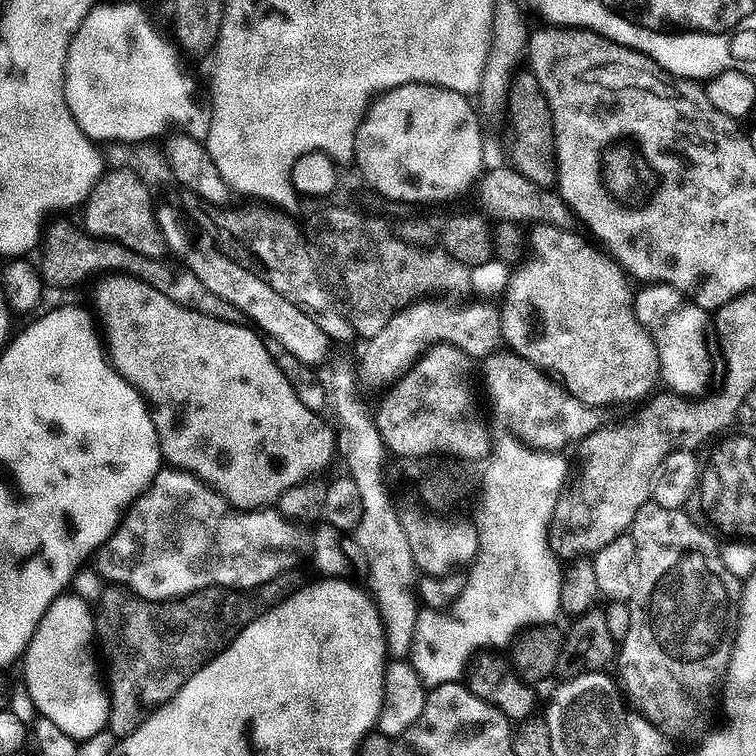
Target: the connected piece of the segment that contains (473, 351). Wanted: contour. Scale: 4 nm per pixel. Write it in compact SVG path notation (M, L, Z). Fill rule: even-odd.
M424 298L419 301L415 301L409 305L405 305L404 307L401 307L396 313L391 313L389 315L389 318L386 322L386 326L382 328L376 335L372 335L367 337L366 339L363 339L362 341L359 341L360 343L356 350L358 352L358 366L356 365L356 373L357 373L357 379L361 381L361 383L364 385L366 384L374 384L377 382L378 378L377 376L382 376L383 380L391 383L393 381L393 378L399 378L405 374L405 372L408 371L412 367L413 364L415 364L419 359L421 359L430 348L433 348L437 344L450 344L455 348L459 348L462 350L463 353L467 354L469 359L472 360L480 360L483 359L487 355L491 355L492 352L494 352L497 349L497 346L501 343L502 337L500 334L500 316L499 316L499 311L495 308L492 307L490 308L488 305L489 303L486 302L480 302L484 304L472 304L470 306L466 306L464 308L454 308L452 306L448 306L444 303L443 301L440 300L434 300L432 301L431 299Z

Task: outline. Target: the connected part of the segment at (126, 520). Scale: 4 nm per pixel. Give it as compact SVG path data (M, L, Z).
M171 466L161 467L160 473L152 479L150 482L150 486L147 490L145 490L137 500L135 500L132 505L128 507L127 512L124 513L123 520L120 521L120 525L116 527L114 536L115 539L111 541L110 549L112 548L112 552L116 557L113 558L112 564L104 564L99 565L98 571L101 576L104 577L105 581L111 582L116 586L123 586L133 592L138 596L142 596L147 600L171 600L175 598L179 598L182 596L188 596L191 592L200 592L201 590L212 590L217 588L234 588L237 590L255 590L260 587L262 584L268 584L270 581L275 580L277 578L283 577L285 575L284 571L287 570L288 567L292 564L292 528L294 528L293 521L289 520L287 516L281 516L279 511L276 510L230 510L230 506L226 503L221 496L217 494L215 490L209 488L207 484L202 483L196 476L191 476L189 472L182 472L178 468L174 468Z

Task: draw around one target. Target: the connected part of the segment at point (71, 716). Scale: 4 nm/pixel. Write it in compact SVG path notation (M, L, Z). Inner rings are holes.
M65 594L50 602L22 657L22 679L35 711L50 718L50 722L66 730L66 734L77 742L108 727L108 690L101 669L100 672L96 669L98 656L94 651L95 635L93 605L78 595Z

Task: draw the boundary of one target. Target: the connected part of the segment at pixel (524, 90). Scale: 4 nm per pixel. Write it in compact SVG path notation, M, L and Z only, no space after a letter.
M520 70L512 78L512 88L508 91L510 117L516 127L516 138L512 144L512 160L515 171L539 188L556 188L556 143L554 142L554 122L550 106L538 86L538 78L530 70Z

